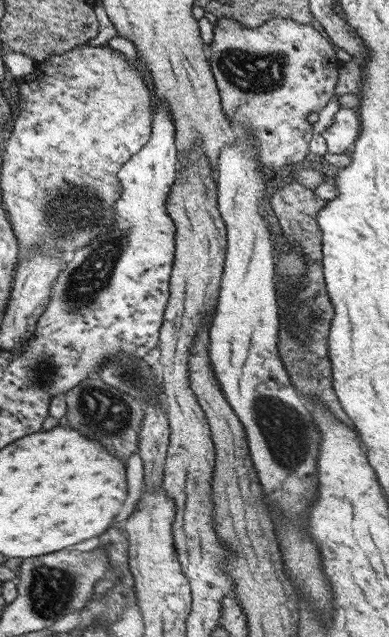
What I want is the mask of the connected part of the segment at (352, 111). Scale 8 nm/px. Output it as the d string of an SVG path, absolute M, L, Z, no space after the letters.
M355 108L339 109L335 113L332 124L321 135L325 137L328 152L331 154L343 154L347 152L361 130L359 111Z

